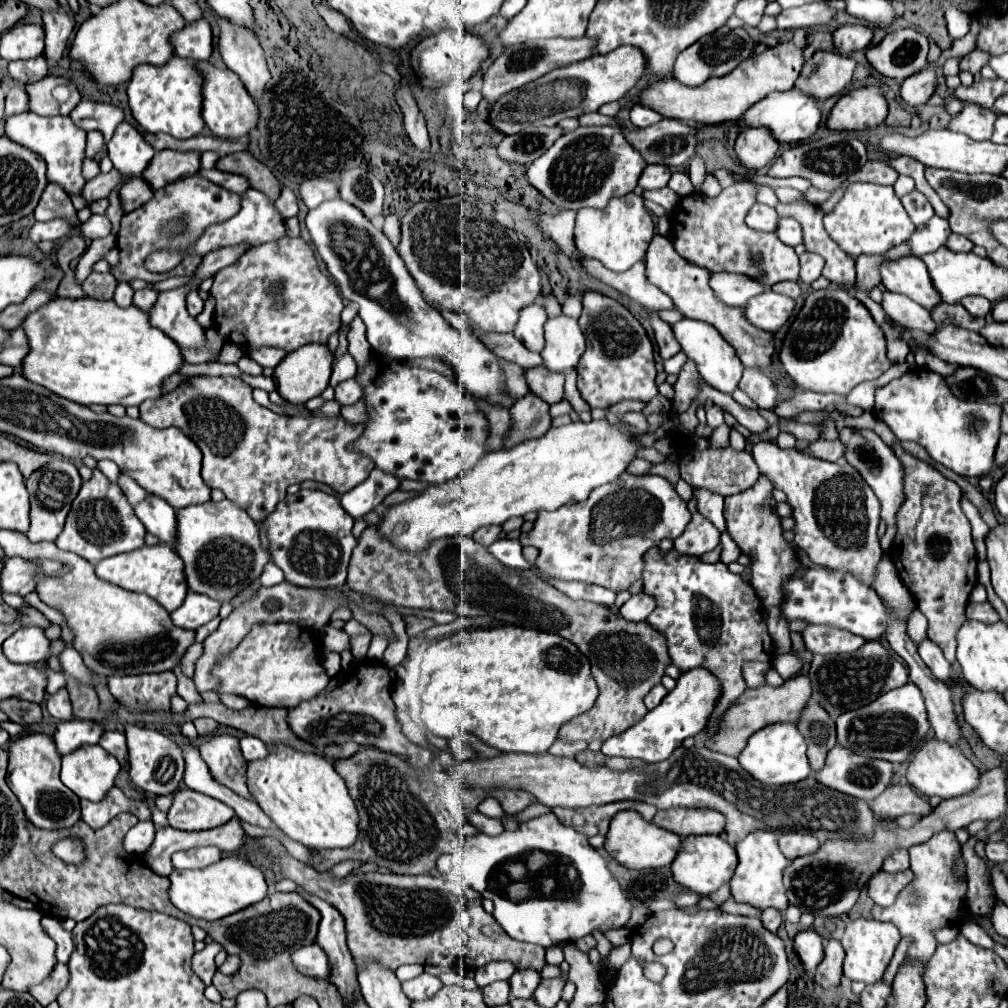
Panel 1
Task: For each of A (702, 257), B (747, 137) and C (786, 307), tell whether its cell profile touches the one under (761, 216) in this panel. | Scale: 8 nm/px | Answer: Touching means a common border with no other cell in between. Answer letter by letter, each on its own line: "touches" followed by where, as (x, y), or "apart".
A: touches (752, 227)
B: apart
C: apart

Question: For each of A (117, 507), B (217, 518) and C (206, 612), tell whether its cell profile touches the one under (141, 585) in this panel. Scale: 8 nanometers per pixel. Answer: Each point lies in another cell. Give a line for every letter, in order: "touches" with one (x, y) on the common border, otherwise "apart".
A: touches (119, 553)
B: touches (183, 568)
C: touches (181, 604)

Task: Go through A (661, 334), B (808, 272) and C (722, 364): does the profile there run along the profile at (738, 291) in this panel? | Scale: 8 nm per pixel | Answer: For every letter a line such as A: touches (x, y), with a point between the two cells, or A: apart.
A: apart
B: apart
C: apart

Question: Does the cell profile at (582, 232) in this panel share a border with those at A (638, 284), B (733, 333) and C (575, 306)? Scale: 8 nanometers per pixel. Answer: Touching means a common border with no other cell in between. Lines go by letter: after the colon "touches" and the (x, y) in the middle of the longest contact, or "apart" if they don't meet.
A: touches (612, 270)
B: touches (648, 246)
C: apart

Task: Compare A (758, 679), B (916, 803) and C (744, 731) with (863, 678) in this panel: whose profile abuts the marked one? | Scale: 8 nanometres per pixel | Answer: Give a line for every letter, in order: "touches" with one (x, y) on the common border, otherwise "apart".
A: apart
B: apart
C: touches (811, 687)

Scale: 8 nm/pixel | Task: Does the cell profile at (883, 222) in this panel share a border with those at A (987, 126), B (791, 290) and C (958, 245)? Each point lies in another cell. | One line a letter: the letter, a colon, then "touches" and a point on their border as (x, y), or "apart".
A: apart
B: apart
C: apart

